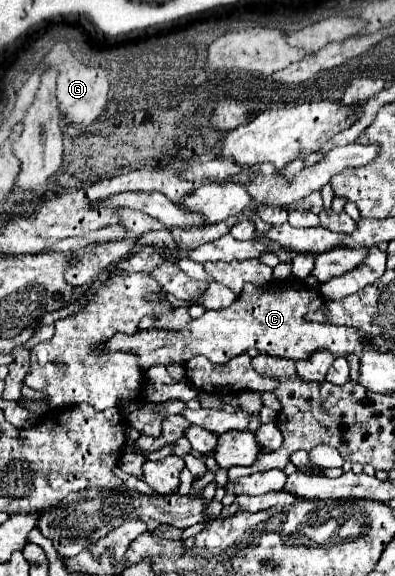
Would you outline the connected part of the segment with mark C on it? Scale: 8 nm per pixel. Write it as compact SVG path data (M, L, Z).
M295 280L277 282L273 290L263 290L251 284L245 284L237 300L229 308L207 310L201 318L193 320L179 332L169 332L163 328L147 328L135 332L133 336L115 336L103 348L107 350L131 350L139 356L139 366L147 372L153 364L169 364L179 362L185 364L191 356L205 356L213 364L225 364L231 358L247 352L249 348L257 348L263 354L289 358L289 360L307 360L317 350L329 350L339 356L347 356L357 350L377 350L379 346L371 344L371 336L359 328L351 326L329 326L319 322L305 320L307 312L315 312L325 306L325 298L317 292L299 284Z

